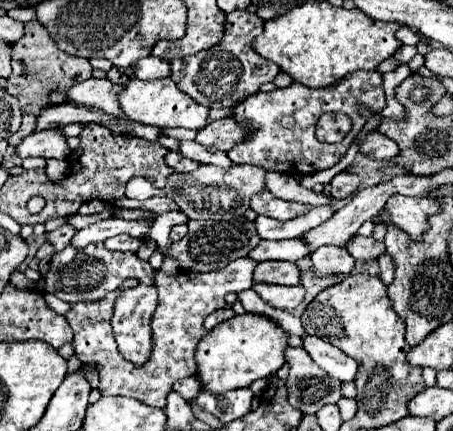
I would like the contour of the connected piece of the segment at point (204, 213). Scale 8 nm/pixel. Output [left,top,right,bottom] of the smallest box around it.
[163,165,265,221]

